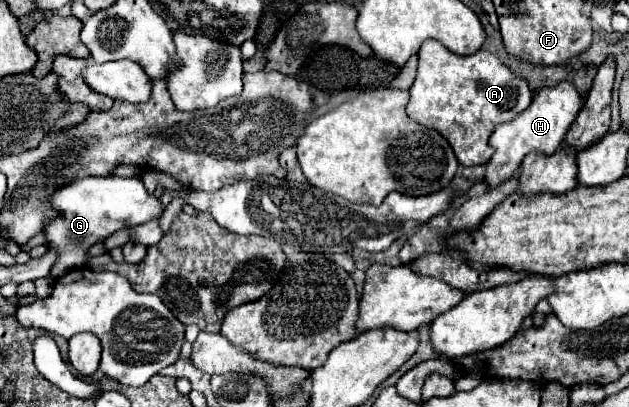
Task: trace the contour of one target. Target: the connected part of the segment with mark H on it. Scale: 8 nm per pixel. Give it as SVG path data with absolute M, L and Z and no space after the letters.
M559 82L553 88L537 90L537 94L533 96L533 102L529 104L527 110L517 114L517 118L513 118L509 124L503 122L491 134L489 142L495 148L495 154L487 162L485 182L493 188L493 186L499 186L503 180L509 180L513 176L513 172L519 168L519 164L523 162L523 158L533 150L543 152L543 154L553 154L555 150L559 150L569 126L577 118L581 106L583 106L583 98L571 82Z

